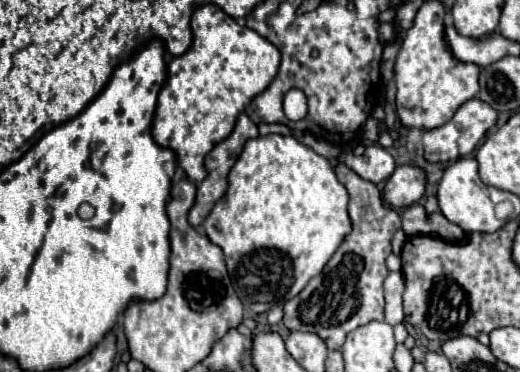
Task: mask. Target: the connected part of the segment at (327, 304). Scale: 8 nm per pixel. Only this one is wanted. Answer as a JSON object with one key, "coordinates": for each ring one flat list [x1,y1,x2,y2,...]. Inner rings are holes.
{"coordinates":[[336,166,338,180,350,194,350,220,352,232,346,236,342,246,334,252,320,276,312,278,306,288,284,304,284,326,288,330,318,334,328,350,340,350,346,336,362,324,372,320,384,320,384,280,388,276,386,258,392,252,390,240,402,228,400,214,384,204,382,192,376,184,362,180,348,166]]}

